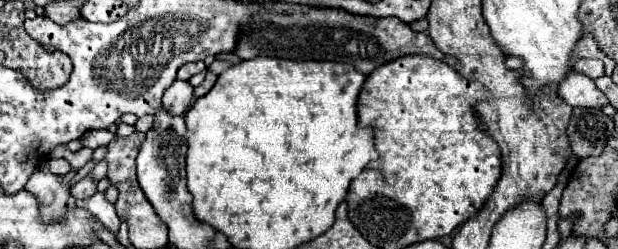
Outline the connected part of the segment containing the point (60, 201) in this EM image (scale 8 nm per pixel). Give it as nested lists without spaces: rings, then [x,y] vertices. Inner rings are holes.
[[[48,161],[40,163],[30,175],[26,189],[38,197],[46,221],[60,221],[70,197],[70,183],[66,183],[62,175],[52,173]]]

